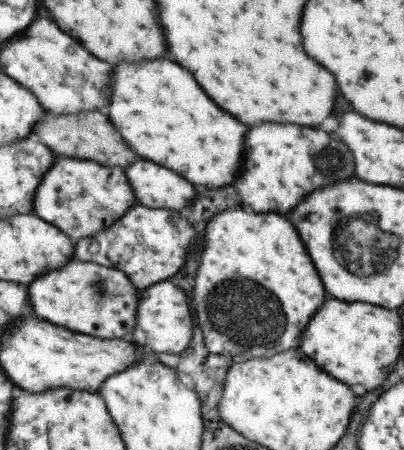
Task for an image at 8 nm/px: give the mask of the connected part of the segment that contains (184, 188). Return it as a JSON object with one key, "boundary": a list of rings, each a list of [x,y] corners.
{"boundary":[[[136,159],[125,169],[137,202],[153,209],[182,210],[196,199],[196,190],[173,170],[148,159]]]}

